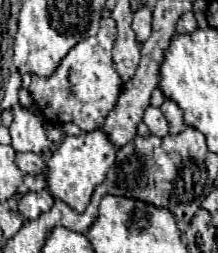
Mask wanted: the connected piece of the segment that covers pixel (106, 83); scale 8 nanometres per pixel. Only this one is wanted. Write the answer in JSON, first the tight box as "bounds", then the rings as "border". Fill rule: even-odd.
{"bounds":[30,18,122,132],"border":[[[102,18],[100,32],[92,38],[82,40],[76,44],[60,62],[58,70],[50,78],[32,76],[30,96],[34,98],[36,108],[40,114],[52,124],[74,122],[84,132],[92,132],[104,124],[106,114],[114,108],[118,94],[122,90],[122,80],[114,70],[112,62],[112,48],[116,42],[116,24],[112,18]]]}

